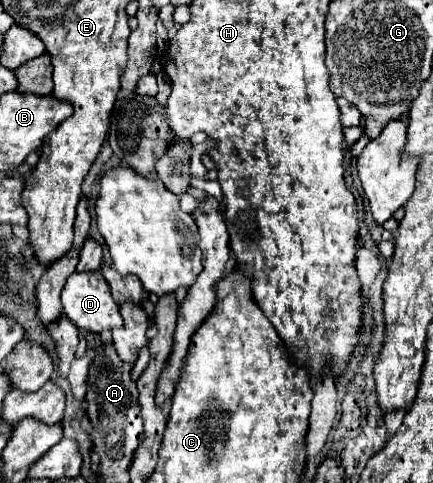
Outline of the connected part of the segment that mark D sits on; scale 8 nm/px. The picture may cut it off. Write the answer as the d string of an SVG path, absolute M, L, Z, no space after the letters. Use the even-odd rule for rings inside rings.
M101 272L95 274L71 274L67 278L67 284L61 292L61 302L65 308L65 316L69 320L73 320L79 328L85 328L89 332L101 332L105 328L113 328L113 326L121 326L121 314L119 314L119 306L111 296L109 284L105 282Z

